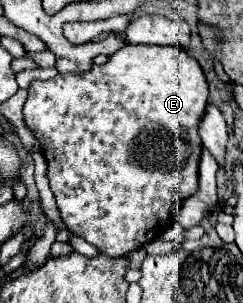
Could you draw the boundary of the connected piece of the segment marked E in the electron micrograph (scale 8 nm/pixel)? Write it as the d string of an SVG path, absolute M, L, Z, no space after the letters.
M124 44L116 54L108 58L106 64L94 66L92 70L84 74L58 74L52 80L32 80L28 88L28 100L24 104L24 122L30 130L34 130L42 142L44 142L44 158L48 162L48 180L50 180L50 190L56 196L56 206L60 210L60 216L66 224L66 228L96 246L102 254L106 256L126 256L128 252L144 246L146 242L154 240L158 234L162 234L170 222L176 216L178 204L184 202L188 196L196 192L196 180L198 180L198 158L200 158L200 148L202 140L198 136L198 122L204 114L206 108L206 98L208 98L208 84L202 74L200 64L196 58L192 58L184 48L176 46L150 46L150 44Z

